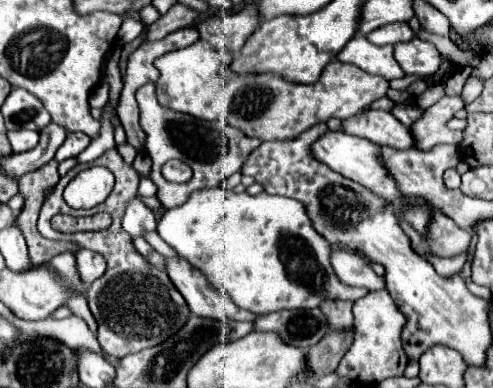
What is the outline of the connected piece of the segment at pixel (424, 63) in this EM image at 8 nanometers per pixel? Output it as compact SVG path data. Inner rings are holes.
M416 36L410 42L396 44L394 58L406 74L418 74L418 76L434 74L442 64L442 58L434 48L434 44L424 42Z

